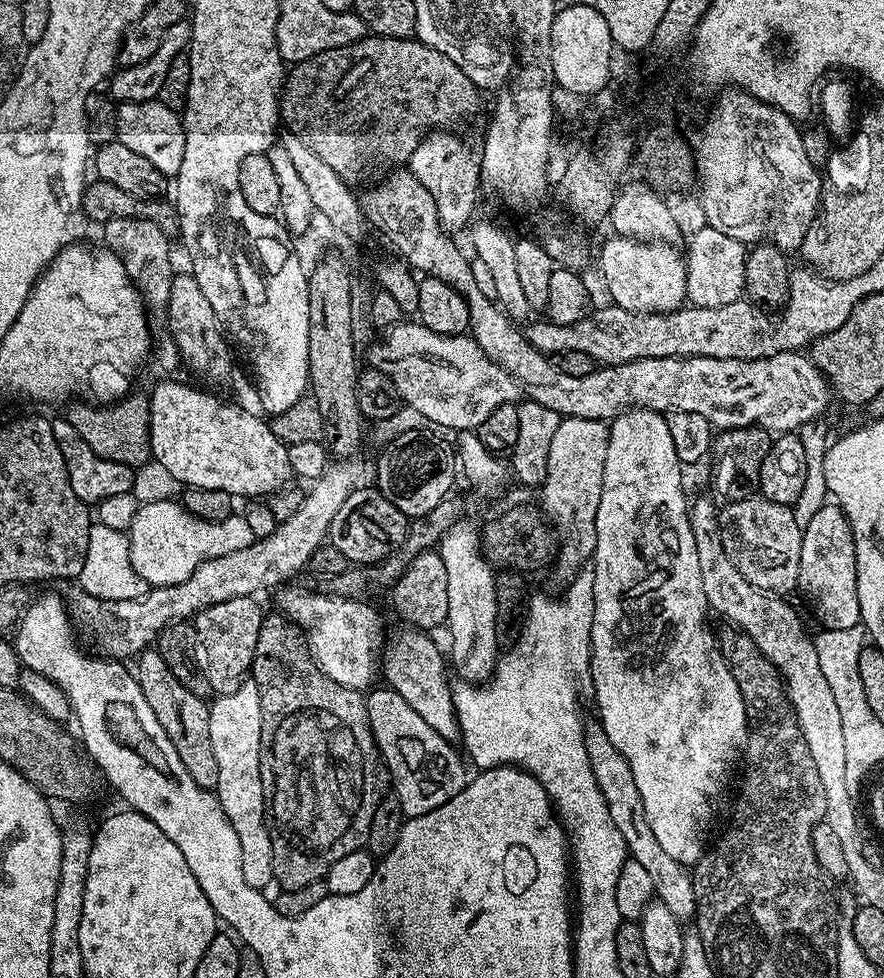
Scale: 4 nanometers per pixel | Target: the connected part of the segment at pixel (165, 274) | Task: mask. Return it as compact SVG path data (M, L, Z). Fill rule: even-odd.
M111 220L102 225L104 232L103 243L116 253L118 259L126 266L126 274L132 279L140 291L141 297L149 305L152 304L160 310L167 309L170 282L174 275L172 260L168 257L168 244L170 237L149 220Z

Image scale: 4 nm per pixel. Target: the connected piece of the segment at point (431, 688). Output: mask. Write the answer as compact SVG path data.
M404 628L402 630L404 631L395 638L385 658L383 655L380 664L382 678L383 676L385 678L383 681L387 684L387 687L400 694L421 715L425 722L438 731L440 737L446 738L451 744L455 743L460 737L460 725L457 722L457 712L453 702L452 682L451 679L448 680L447 678L448 662L445 653L443 656L437 644L429 637L431 636L429 633L413 628Z

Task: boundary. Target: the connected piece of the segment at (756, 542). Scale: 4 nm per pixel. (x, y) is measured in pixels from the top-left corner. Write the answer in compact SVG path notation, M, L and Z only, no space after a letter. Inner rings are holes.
M759 494L733 500L719 509L722 546L738 566L738 574L755 588L781 598L798 588L798 562L802 558L802 524L789 505L770 502Z

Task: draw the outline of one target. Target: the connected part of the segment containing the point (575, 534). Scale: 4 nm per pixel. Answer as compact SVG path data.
M569 416L561 419L550 442L550 458L546 458L546 478L538 489L538 504L558 541L558 564L560 560L568 578L575 576L585 561L596 554L598 502L602 502L608 430L605 421Z

